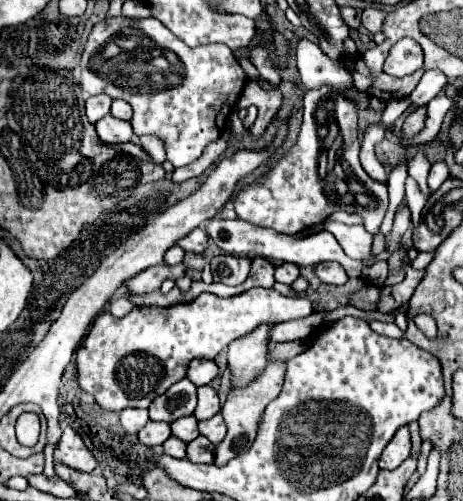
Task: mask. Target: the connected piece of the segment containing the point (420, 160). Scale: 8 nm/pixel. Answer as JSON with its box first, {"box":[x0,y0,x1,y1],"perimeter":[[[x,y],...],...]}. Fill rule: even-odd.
{"box":[409,150,431,196],"perimeter":[[[417,150],[417,152],[411,156],[411,160],[409,160],[409,176],[413,176],[413,178],[417,180],[419,188],[421,188],[427,196],[431,196],[431,192],[429,192],[429,188],[427,188],[427,178],[430,168],[431,164],[421,150]]]}

